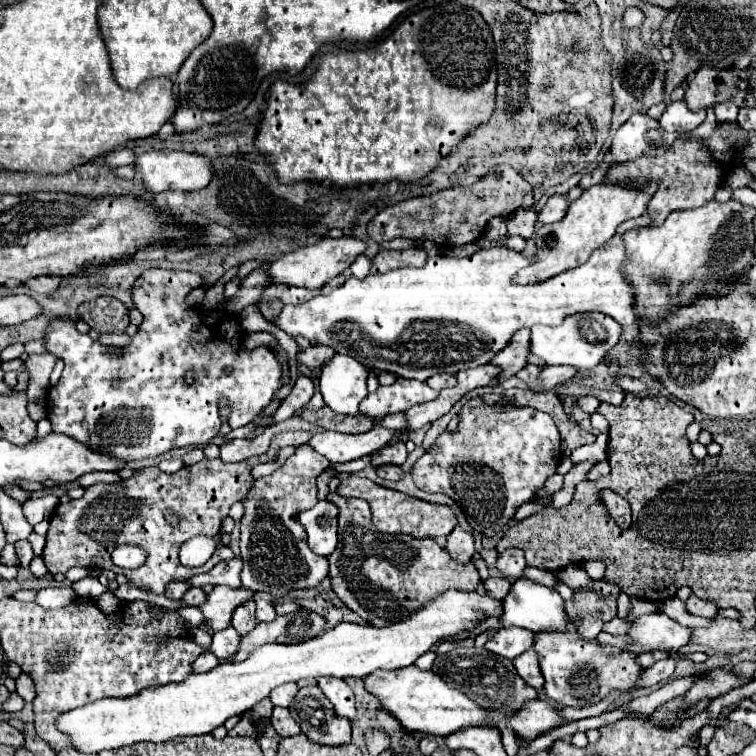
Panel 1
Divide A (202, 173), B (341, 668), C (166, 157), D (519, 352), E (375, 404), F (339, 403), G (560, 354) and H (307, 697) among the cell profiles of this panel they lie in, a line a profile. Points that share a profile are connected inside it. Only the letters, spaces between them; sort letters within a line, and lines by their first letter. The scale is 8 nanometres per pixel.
A C
B
D
E
F
G
H

